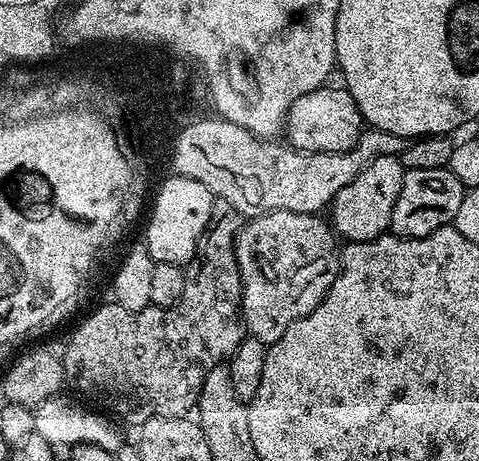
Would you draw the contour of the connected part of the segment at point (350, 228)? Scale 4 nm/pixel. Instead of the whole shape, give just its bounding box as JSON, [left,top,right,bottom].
[328,156,403,241]

